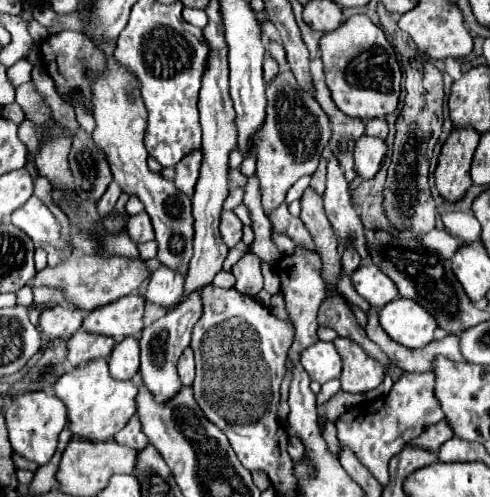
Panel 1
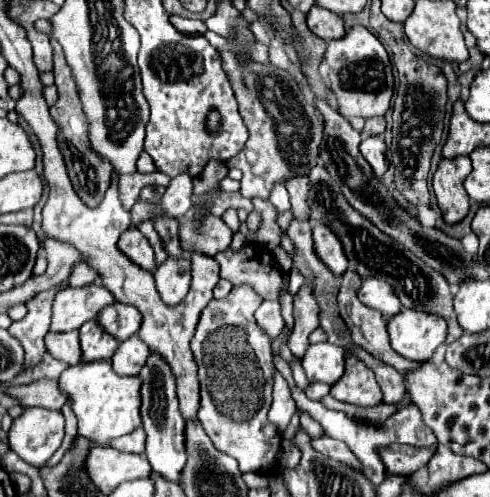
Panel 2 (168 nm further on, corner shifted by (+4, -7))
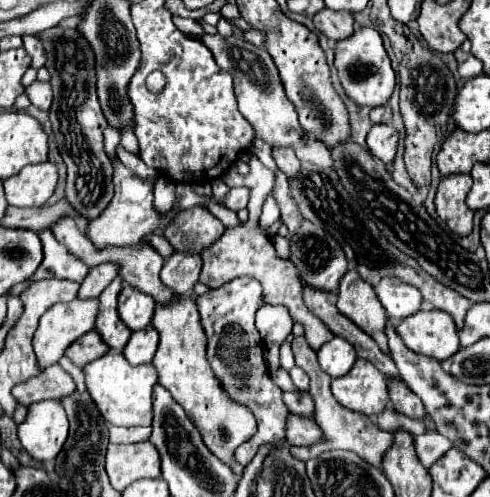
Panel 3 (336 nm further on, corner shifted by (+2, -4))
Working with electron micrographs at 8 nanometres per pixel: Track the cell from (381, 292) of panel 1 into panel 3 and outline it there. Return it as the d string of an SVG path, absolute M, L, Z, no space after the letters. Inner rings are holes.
M382 279L376 287L374 287L380 303L384 305L388 317L398 323L402 321L402 317L408 317L412 313L416 313L420 309L422 303L422 295L416 287L406 285L398 279Z

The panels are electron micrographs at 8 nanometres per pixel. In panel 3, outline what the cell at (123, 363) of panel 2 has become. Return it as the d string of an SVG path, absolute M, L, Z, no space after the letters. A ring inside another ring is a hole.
M148 325L146 329L132 333L128 345L124 347L124 357L130 365L152 363L156 347L158 347L158 331L152 325Z

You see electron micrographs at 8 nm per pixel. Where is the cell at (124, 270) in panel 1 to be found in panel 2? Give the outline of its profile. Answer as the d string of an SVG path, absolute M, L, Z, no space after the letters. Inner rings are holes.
M100 284L66 288L56 294L50 332L78 330L84 322L96 318L100 310L114 302L114 296Z

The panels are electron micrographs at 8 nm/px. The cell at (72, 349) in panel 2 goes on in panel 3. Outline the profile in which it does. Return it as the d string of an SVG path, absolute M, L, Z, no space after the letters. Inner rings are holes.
M92 329L90 333L84 333L82 337L78 337L78 341L74 341L74 345L70 345L70 349L66 349L66 357L76 365L76 367L84 367L86 363L102 357L108 351L108 347L104 345L104 341L100 339L100 335Z

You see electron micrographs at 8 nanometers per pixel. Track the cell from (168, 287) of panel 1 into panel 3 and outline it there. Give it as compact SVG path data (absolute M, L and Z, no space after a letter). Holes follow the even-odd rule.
M176 251L170 259L164 261L164 267L160 271L160 279L176 295L184 295L194 289L200 269L202 269L200 255Z

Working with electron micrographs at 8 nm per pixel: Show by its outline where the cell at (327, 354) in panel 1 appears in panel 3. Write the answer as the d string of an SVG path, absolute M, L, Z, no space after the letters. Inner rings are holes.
M334 337L332 341L324 343L324 345L316 351L316 355L318 355L320 367L322 367L330 377L334 377L334 379L346 375L346 373L352 369L354 361L356 361L356 351L354 351L354 347L352 347L346 339L342 339L342 337Z

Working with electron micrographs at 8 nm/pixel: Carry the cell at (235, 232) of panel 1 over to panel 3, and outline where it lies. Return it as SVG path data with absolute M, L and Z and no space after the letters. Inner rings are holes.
M192 207L178 213L178 217L164 229L164 237L174 251L202 253L222 235L222 229L226 229L222 221L218 221L208 209Z

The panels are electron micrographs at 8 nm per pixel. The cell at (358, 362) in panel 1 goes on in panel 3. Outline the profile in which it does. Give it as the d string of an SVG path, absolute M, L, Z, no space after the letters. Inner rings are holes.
M356 359L354 367L344 377L332 379L330 387L342 405L364 415L378 415L390 403L386 377L366 359Z

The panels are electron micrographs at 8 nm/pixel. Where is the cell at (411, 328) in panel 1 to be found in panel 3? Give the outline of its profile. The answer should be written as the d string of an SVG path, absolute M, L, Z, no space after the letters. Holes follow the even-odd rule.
M418 311L402 319L396 325L396 333L412 351L440 361L452 357L460 349L458 329L446 311Z

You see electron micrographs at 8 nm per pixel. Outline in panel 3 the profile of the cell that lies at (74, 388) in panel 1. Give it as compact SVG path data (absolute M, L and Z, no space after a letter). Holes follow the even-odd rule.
M108 351L106 355L84 365L82 371L86 377L88 393L102 413L104 421L118 427L138 427L152 423L152 387L158 381L158 373L152 363L132 367L122 353Z

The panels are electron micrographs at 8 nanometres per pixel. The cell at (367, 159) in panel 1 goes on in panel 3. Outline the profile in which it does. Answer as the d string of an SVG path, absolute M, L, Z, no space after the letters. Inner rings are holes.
M374 125L366 137L368 149L374 157L378 157L382 163L390 163L396 155L398 145L398 131L392 125Z

